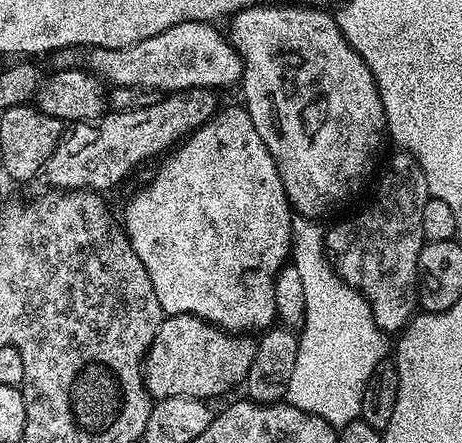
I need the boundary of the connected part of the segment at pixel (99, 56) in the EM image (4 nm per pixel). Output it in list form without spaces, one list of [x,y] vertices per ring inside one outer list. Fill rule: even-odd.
[[[187,21],[125,49],[88,47],[81,52],[79,48],[69,47],[56,50],[51,54],[50,61],[56,69],[75,69],[79,62],[89,73],[112,87],[159,89],[164,95],[189,89],[220,91],[223,85],[235,86],[239,82],[244,74],[244,64],[231,41],[216,27],[207,21]],[[79,57],[80,61],[76,61]]]

